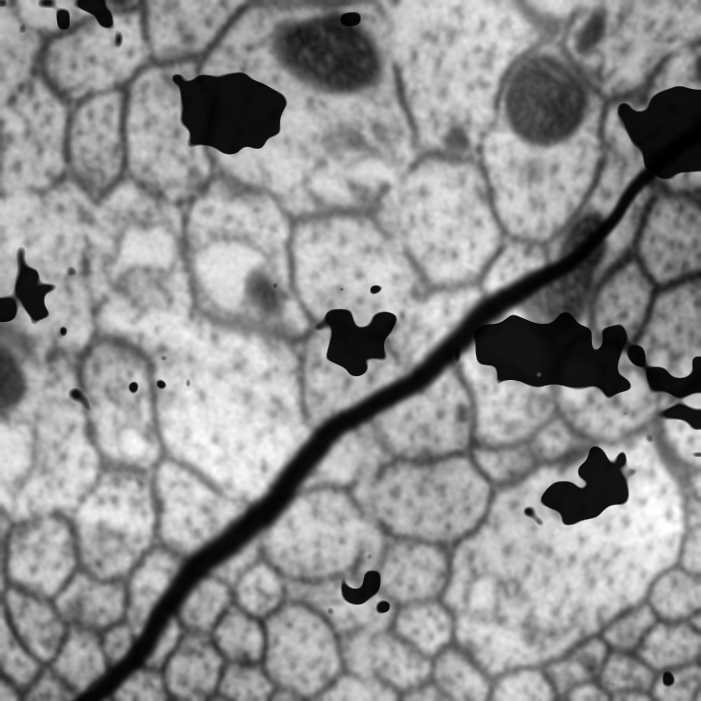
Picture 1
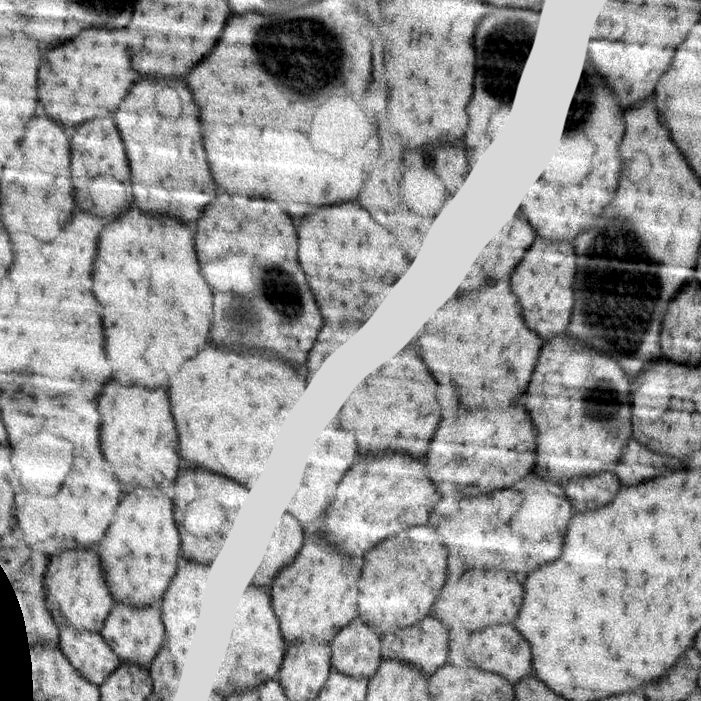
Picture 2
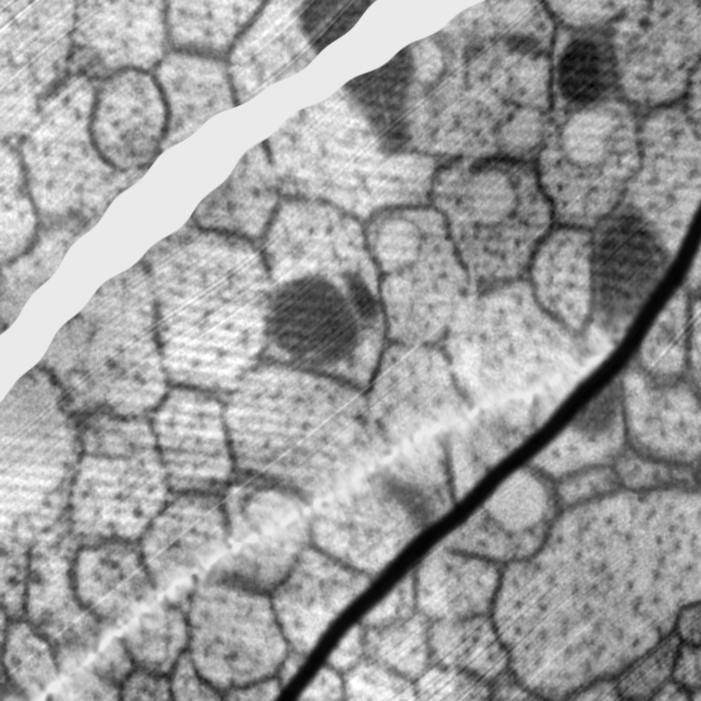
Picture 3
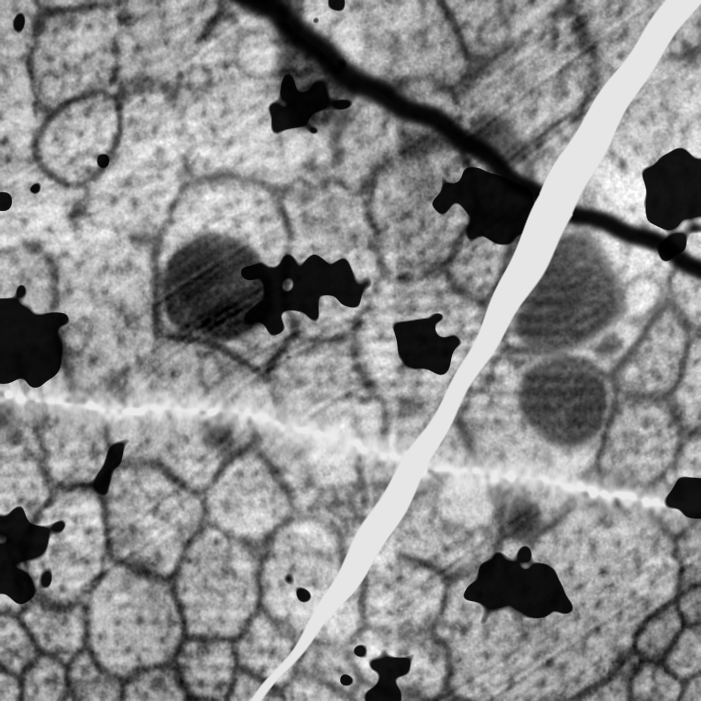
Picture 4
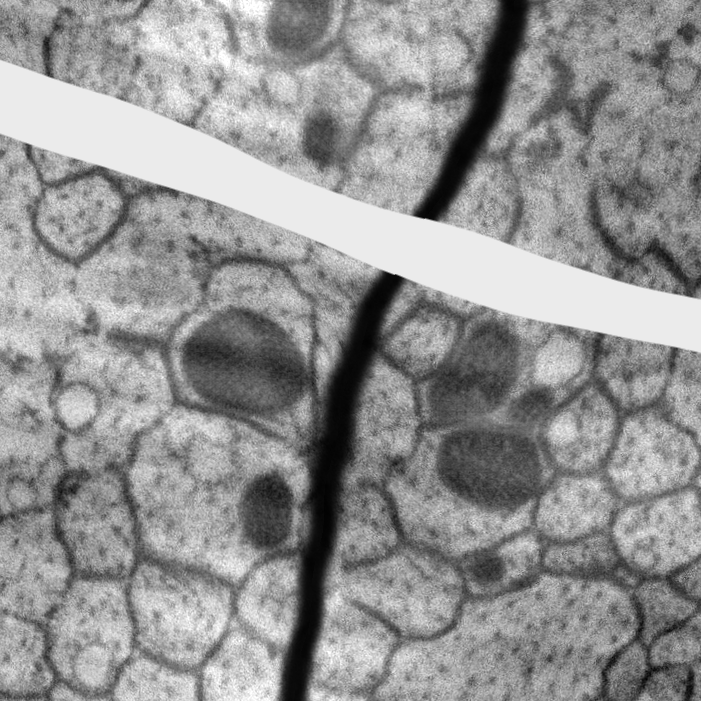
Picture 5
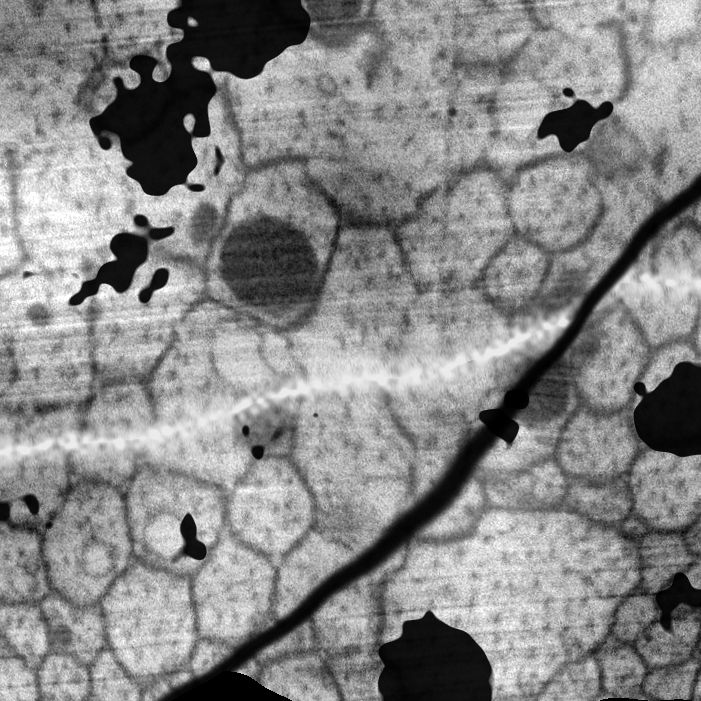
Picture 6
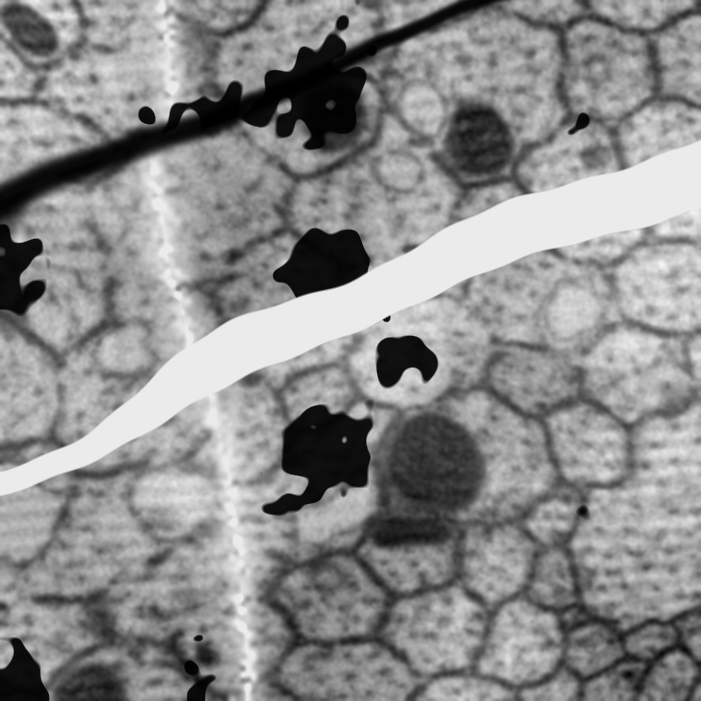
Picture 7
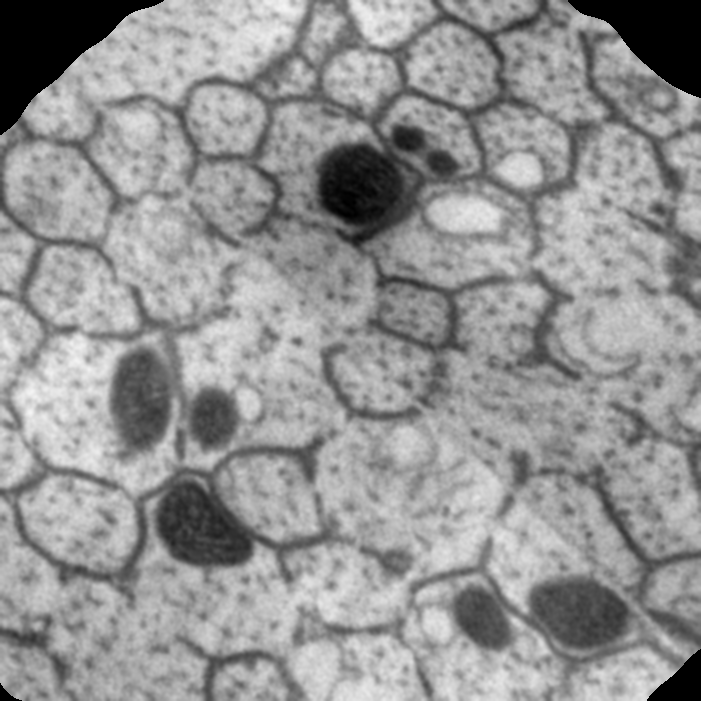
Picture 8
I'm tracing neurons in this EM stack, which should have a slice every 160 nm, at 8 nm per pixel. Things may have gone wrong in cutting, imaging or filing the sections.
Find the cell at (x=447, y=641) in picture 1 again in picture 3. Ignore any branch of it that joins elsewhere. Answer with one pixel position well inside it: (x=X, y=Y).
(x=473, y=645)

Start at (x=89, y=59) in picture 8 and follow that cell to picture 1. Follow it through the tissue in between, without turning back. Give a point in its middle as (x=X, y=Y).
(x=580, y=540)

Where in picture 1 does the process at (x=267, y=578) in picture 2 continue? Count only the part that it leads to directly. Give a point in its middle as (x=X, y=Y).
(x=198, y=525)

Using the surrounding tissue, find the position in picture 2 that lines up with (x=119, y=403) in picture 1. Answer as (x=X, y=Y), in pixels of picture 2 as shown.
(x=138, y=400)

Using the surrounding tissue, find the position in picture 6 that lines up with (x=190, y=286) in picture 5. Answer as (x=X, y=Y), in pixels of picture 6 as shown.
(x=229, y=172)

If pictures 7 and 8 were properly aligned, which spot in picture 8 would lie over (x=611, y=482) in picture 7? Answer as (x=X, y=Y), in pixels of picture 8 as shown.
(x=241, y=93)

